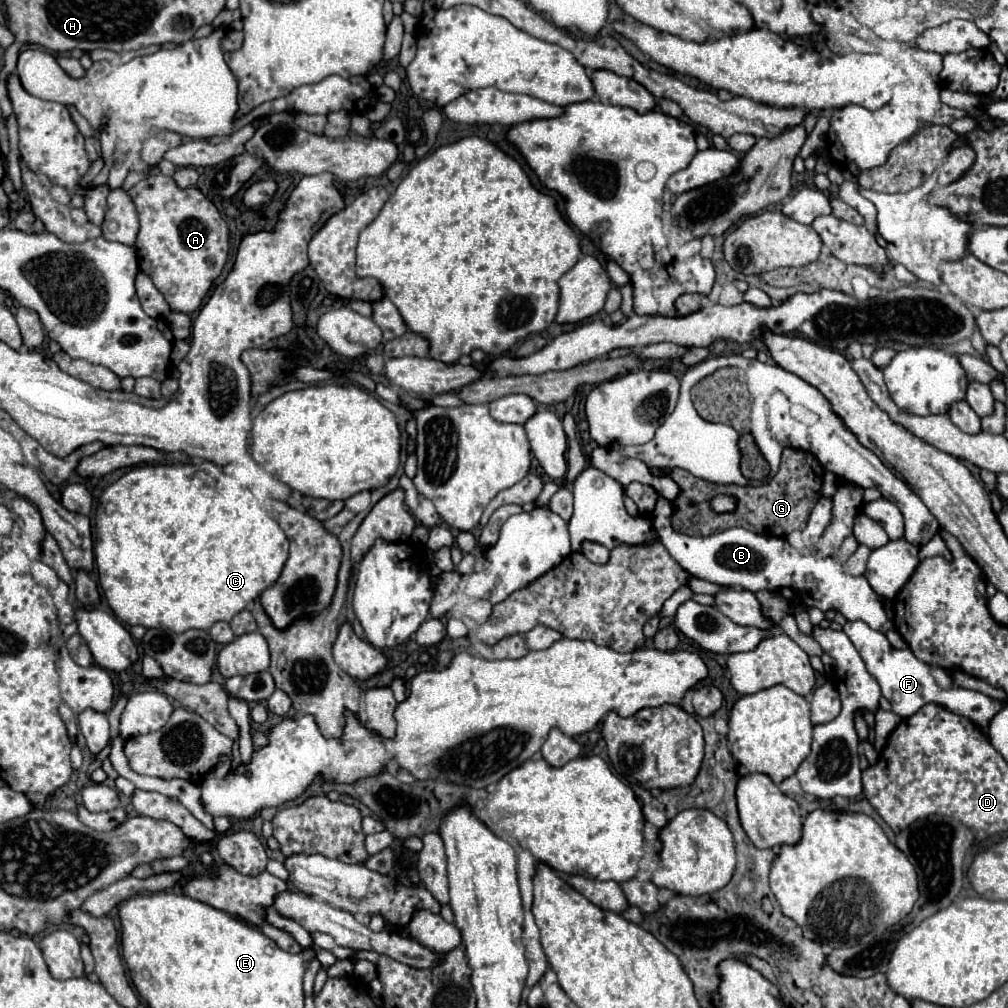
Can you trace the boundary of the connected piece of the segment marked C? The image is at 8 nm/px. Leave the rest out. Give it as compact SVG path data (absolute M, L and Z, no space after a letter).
M211 461L203 463L179 463L179 465L165 465L165 463L155 463L155 465L141 465L135 467L133 471L125 473L119 481L109 485L103 495L99 497L99 507L95 515L95 527L97 527L97 539L95 539L95 563L97 563L97 573L99 573L99 583L105 593L105 599L113 613L127 625L143 625L143 627L161 627L161 629L171 629L175 633L183 633L187 629L209 629L215 621L229 621L237 613L241 613L247 603L255 601L267 587L275 585L279 579L285 561L289 557L289 539L279 527L279 523L267 515L267 511L257 503L253 493L239 483L223 469Z

